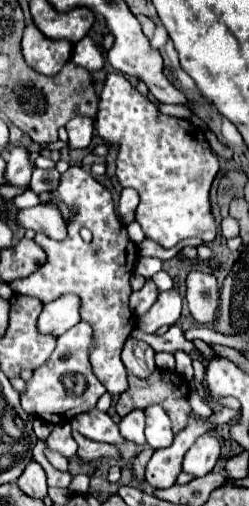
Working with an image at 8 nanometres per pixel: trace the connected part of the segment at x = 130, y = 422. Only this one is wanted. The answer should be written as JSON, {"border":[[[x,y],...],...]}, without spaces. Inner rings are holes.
{"border":[[[132,411],[128,417],[120,421],[120,433],[126,441],[132,441],[136,445],[146,445],[144,437],[144,411]]]}

